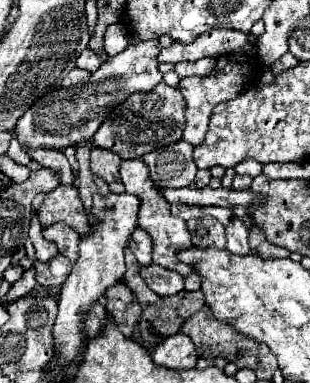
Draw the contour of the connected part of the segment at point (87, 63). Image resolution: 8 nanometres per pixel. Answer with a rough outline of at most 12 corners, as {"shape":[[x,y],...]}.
{"shape":[[82,50],[76,66],[96,72],[102,60],[92,50]]}

